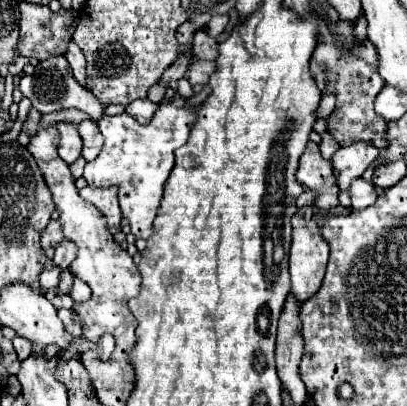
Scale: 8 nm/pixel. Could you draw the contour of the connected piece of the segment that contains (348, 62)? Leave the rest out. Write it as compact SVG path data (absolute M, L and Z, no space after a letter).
M327 19L319 21L319 37L317 47L311 55L311 73L315 83L323 95L335 95L337 105L335 111L327 117L327 131L335 137L341 147L353 145L357 141L367 141L377 149L387 147L387 121L375 113L373 103L375 95L383 89L385 81L377 73L379 55L375 45L365 39L359 41L353 33L351 21L331 23Z

